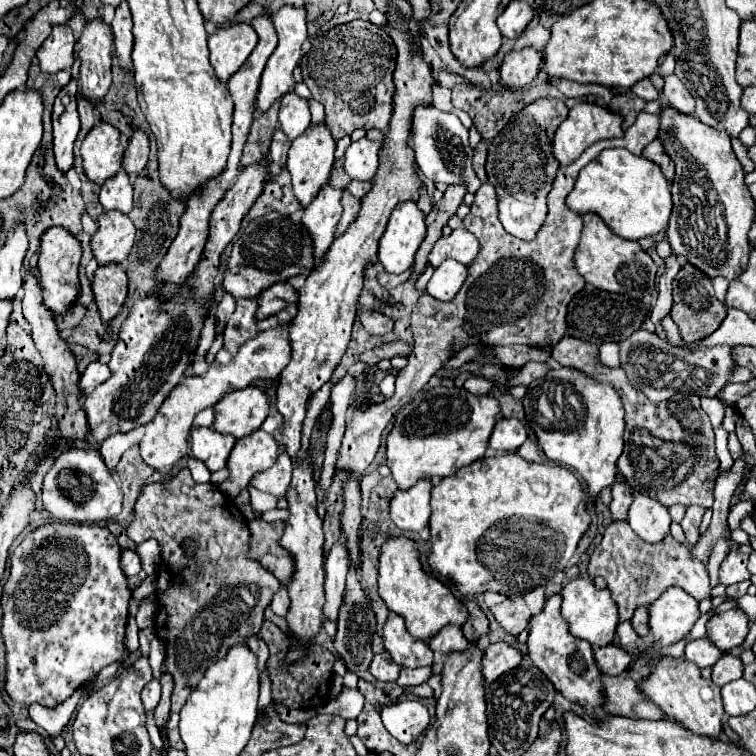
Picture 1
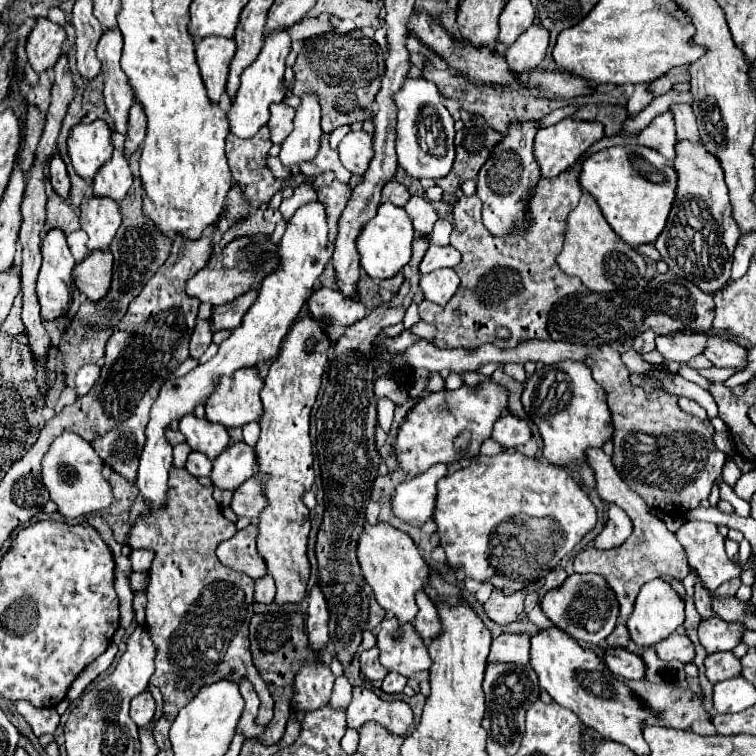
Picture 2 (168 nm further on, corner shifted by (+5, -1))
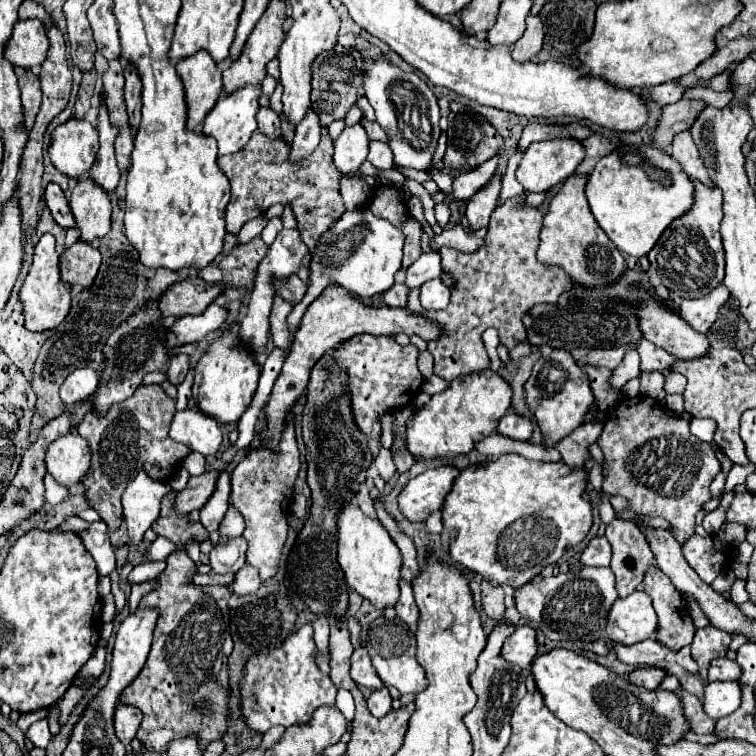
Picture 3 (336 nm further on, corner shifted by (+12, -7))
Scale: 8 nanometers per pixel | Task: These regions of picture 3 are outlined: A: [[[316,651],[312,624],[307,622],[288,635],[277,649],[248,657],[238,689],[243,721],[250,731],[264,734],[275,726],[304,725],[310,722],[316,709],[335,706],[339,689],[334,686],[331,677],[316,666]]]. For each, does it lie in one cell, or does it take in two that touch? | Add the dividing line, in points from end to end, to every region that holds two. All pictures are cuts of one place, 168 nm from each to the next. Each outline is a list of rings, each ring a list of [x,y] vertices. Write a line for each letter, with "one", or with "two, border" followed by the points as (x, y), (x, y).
A: one

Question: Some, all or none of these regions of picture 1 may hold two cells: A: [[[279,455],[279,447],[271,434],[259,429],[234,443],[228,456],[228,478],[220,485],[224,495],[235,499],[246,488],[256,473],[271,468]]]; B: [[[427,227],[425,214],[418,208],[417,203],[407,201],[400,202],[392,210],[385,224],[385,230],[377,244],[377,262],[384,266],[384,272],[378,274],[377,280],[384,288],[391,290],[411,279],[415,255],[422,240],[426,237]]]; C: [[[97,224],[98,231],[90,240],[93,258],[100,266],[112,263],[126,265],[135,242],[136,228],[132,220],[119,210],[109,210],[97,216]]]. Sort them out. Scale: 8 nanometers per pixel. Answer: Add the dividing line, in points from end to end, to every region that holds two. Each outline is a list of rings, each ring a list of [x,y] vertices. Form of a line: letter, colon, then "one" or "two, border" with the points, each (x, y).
A: one
B: two, border (410, 269), (408, 268), (396, 274), (384, 271)
C: one

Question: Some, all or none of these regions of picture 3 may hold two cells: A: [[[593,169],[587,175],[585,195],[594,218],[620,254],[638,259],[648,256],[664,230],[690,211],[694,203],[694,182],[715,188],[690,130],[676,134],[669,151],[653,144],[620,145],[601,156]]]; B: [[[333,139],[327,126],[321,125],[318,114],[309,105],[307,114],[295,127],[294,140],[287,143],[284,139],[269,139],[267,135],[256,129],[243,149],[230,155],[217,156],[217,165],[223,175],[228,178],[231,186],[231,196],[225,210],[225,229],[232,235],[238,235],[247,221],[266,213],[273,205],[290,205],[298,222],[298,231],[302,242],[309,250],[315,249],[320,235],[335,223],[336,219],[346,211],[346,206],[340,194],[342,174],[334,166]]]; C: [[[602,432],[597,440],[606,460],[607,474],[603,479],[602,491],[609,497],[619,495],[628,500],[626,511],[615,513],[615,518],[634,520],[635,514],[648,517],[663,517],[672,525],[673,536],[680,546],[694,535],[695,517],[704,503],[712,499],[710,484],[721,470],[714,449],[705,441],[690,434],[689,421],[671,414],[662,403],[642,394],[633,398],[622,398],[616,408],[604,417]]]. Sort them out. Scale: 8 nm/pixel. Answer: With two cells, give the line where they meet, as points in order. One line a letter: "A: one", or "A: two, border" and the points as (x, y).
A: two, border (669, 150), (670, 155), (693, 182)
B: two, border (321, 125), (318, 144), (310, 154), (292, 161), (289, 155), (291, 143)
C: one

